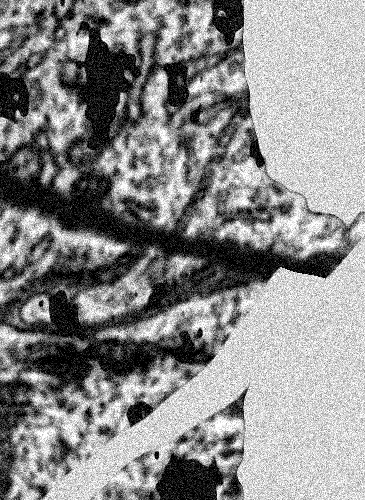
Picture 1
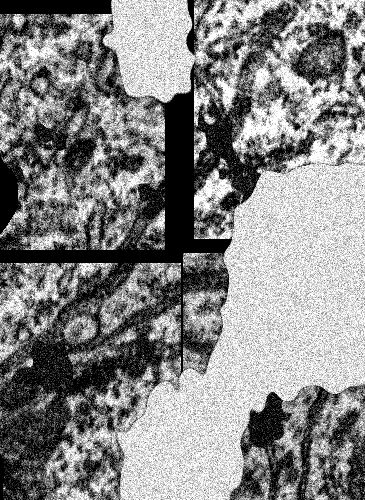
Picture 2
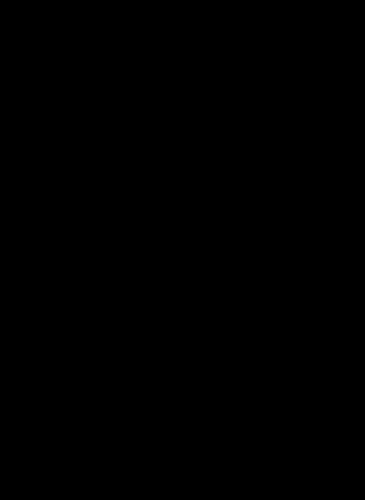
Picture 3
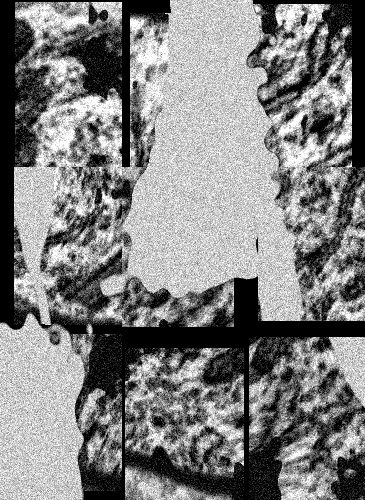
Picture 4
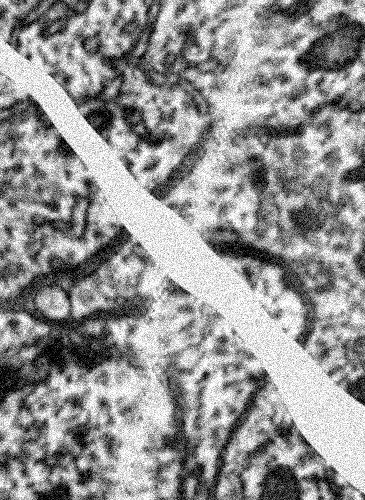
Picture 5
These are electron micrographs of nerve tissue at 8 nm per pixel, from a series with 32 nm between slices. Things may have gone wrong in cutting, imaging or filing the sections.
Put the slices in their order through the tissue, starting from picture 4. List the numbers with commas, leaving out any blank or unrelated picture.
4, 1, 2, 5

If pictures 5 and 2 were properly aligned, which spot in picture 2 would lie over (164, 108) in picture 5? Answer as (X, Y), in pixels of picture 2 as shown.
(138, 128)

